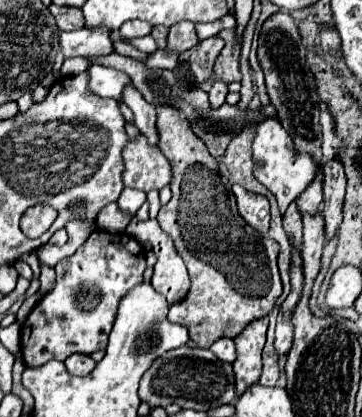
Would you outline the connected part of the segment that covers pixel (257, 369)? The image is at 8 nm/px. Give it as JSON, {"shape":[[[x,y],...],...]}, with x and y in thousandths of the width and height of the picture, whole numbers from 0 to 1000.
{"shape":[[[735,760],[702,765],[669,803],[646,808],[652,827],[652,866],[641,871],[646,899],[652,899],[652,938],[657,947],[713,918],[713,904],[724,894],[724,832],[735,818]]]}

